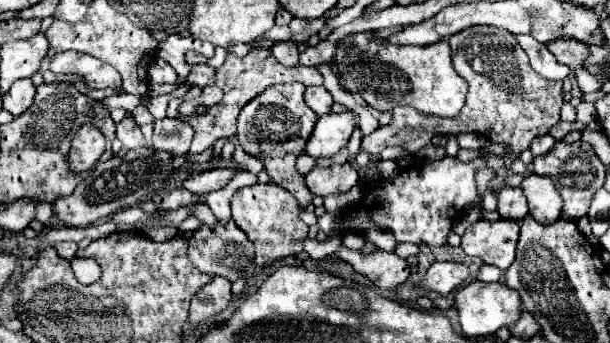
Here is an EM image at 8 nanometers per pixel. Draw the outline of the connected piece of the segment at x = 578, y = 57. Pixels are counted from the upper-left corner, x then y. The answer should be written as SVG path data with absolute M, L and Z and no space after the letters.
M557 39L547 45L547 49L555 55L555 59L571 69L583 67L583 59L587 55L587 45L579 43L577 39Z

